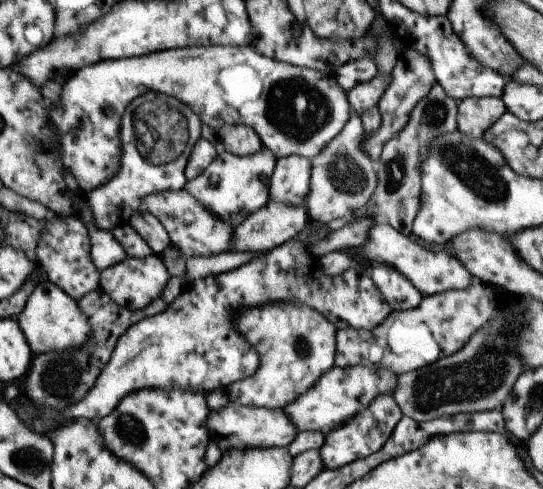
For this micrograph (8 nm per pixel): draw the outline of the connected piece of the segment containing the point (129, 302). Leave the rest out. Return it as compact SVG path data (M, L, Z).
M151 253L145 258L127 257L114 266L99 272L99 289L120 308L126 310L142 310L152 300L161 296L168 281L167 269L163 266L160 256Z

